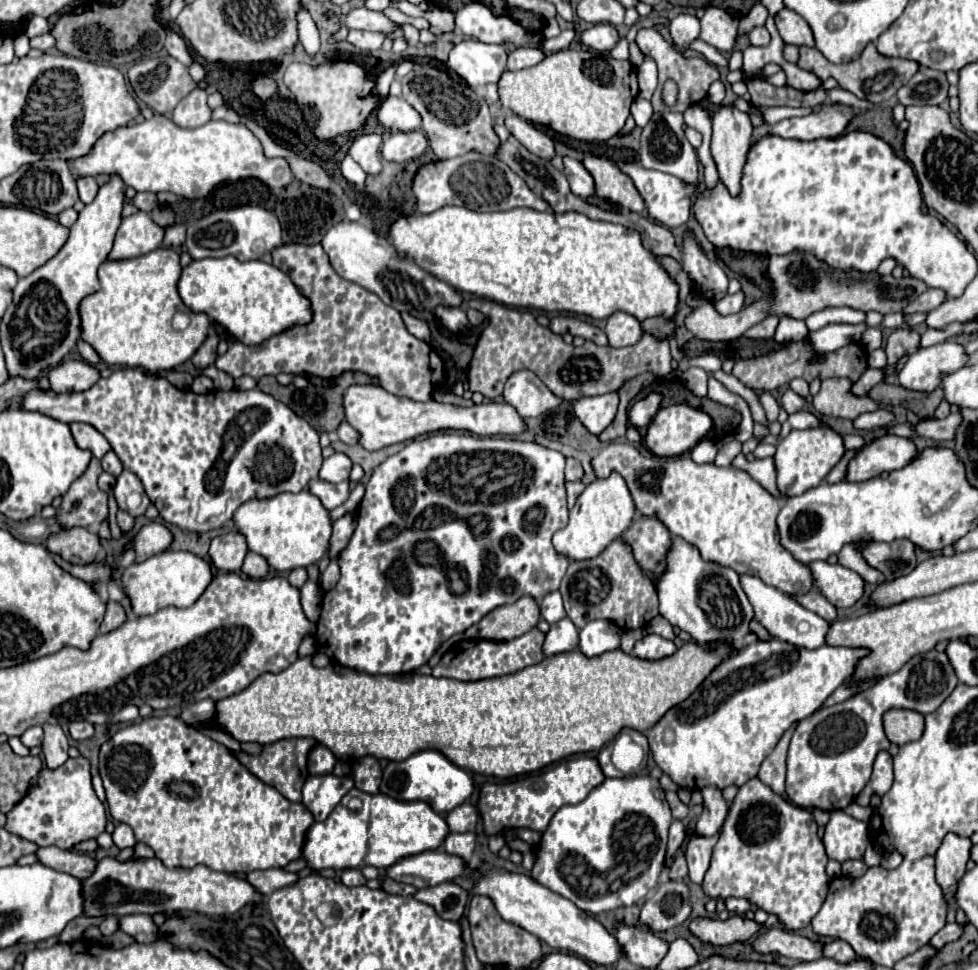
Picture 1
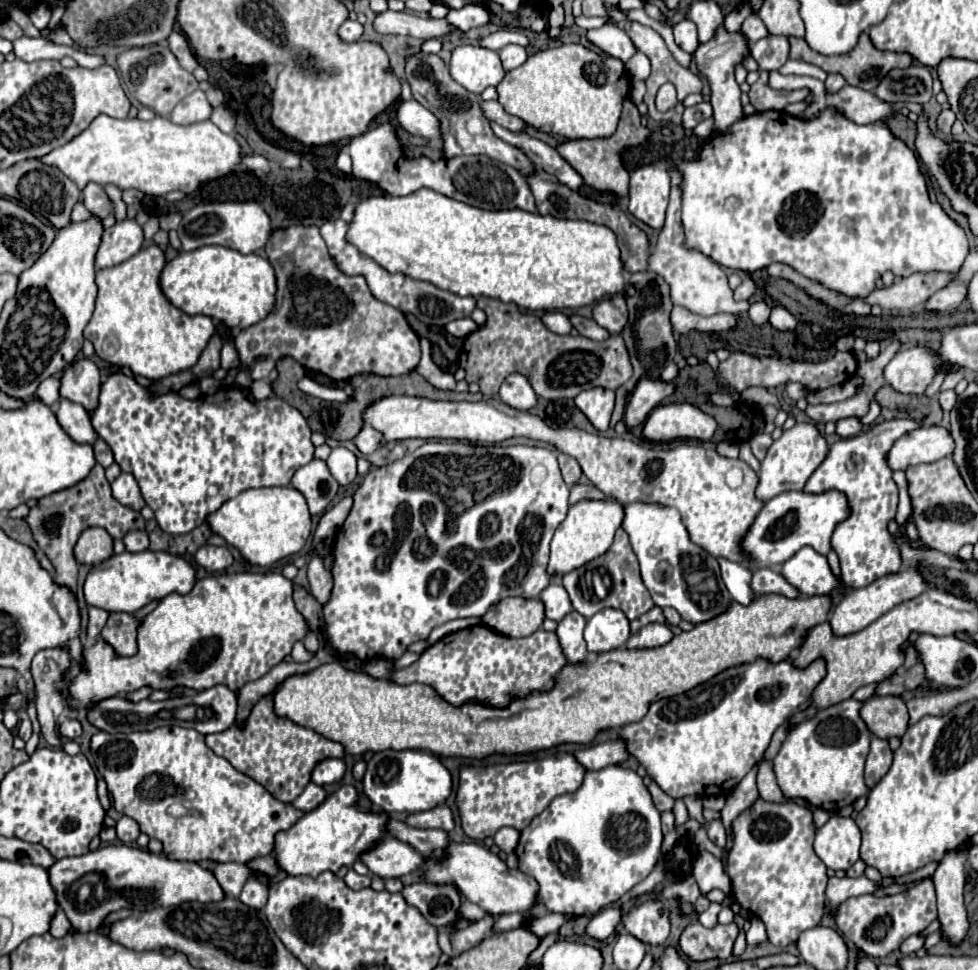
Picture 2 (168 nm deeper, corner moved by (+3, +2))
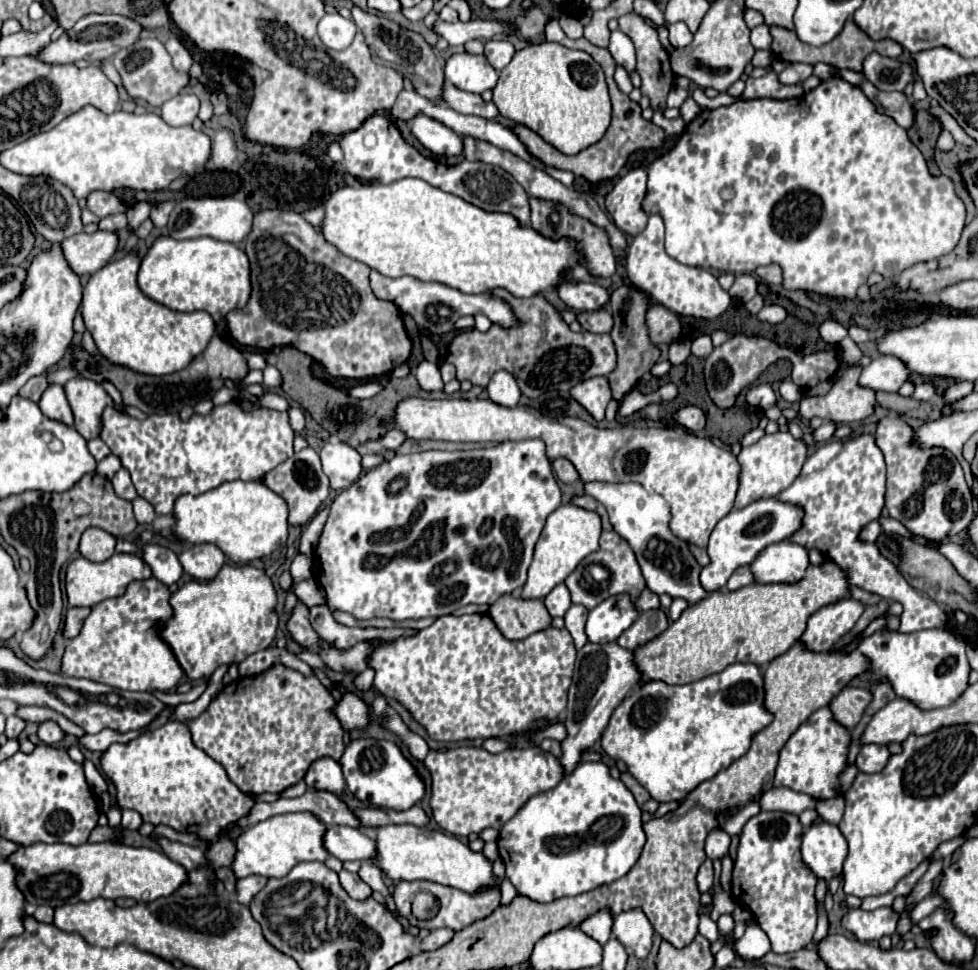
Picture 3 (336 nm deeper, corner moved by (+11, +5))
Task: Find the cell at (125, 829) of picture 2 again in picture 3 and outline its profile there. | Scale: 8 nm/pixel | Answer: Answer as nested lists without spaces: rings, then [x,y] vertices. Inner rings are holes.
[[[124,809],[124,811],[122,811],[122,823],[120,823],[122,829],[136,831],[142,823],[144,823],[144,821],[140,819],[140,813],[138,813],[138,811],[132,811],[132,809]]]

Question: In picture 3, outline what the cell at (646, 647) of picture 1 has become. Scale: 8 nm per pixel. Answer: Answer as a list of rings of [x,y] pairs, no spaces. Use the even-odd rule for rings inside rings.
[[[662,609],[654,611],[642,611],[640,617],[634,621],[630,629],[624,631],[622,635],[622,647],[626,649],[636,649],[652,639],[656,639],[662,631],[666,631],[670,625],[668,615]]]

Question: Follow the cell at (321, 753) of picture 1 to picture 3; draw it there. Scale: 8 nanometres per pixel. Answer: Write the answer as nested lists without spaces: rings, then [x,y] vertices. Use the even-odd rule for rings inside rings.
[[[328,757],[312,763],[304,781],[310,789],[324,789],[324,791],[330,791],[334,795],[340,795],[344,791],[342,769],[334,759],[328,759]]]

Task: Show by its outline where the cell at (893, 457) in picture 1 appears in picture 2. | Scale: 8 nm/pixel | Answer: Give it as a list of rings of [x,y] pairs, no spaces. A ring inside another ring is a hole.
[[[940,426],[918,428],[898,438],[888,452],[888,466],[892,470],[906,470],[908,466],[936,462],[950,456],[954,440],[948,430]]]

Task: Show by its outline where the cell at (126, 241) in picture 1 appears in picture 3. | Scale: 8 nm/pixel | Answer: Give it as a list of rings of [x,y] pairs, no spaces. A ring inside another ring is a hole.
[[[96,231],[92,235],[78,233],[62,239],[58,245],[62,247],[68,267],[72,267],[72,271],[82,277],[96,273],[112,259],[116,253],[118,237],[110,231]]]

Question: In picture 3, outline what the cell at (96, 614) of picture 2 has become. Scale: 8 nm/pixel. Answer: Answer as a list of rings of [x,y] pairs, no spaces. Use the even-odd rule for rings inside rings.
[[[72,607],[66,611],[66,619],[64,619],[64,639],[72,639],[80,633],[84,619],[90,615],[90,607]]]

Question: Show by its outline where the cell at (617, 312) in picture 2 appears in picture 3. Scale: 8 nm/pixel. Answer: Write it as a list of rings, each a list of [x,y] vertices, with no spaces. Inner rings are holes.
[[[564,275],[564,283],[556,287],[556,293],[574,311],[596,311],[608,301],[608,293],[604,287],[596,283],[582,283],[576,279],[570,281],[570,275]]]

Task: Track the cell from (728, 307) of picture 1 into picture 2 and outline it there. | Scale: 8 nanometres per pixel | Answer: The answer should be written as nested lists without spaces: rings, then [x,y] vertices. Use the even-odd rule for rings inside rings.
[[[744,276],[742,278],[742,284],[734,290],[734,298],[740,302],[740,300],[748,300],[752,294],[754,294],[754,290],[756,290],[756,284],[754,284],[754,280],[750,278],[750,276]]]

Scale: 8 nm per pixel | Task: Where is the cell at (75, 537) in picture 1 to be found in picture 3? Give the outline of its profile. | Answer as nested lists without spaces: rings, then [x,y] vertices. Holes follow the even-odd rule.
[[[86,529],[82,539],[80,539],[80,553],[96,563],[102,563],[114,555],[116,547],[116,537],[106,533],[104,529]]]

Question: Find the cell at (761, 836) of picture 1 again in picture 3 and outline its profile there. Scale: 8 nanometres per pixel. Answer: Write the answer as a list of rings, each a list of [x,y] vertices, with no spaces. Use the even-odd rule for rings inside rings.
[[[758,813],[752,817],[738,845],[738,859],[732,875],[732,897],[748,907],[760,929],[768,935],[774,953],[790,953],[812,943],[816,929],[816,875],[802,863],[800,843],[804,827],[790,813]]]

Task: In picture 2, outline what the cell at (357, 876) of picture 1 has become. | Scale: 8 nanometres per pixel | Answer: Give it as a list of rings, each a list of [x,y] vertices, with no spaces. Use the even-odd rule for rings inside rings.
[[[350,868],[348,874],[344,876],[344,882],[346,882],[346,886],[350,886],[352,890],[362,890],[362,888],[370,886],[370,876],[360,876],[360,874],[356,874],[356,872]]]

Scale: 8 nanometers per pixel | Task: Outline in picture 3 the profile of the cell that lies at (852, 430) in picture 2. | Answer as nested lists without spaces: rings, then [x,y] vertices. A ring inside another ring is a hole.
[[[824,421],[816,431],[812,431],[812,437],[814,437],[814,441],[818,441],[818,443],[828,441],[832,435],[834,435],[834,423],[832,423],[832,421]]]

